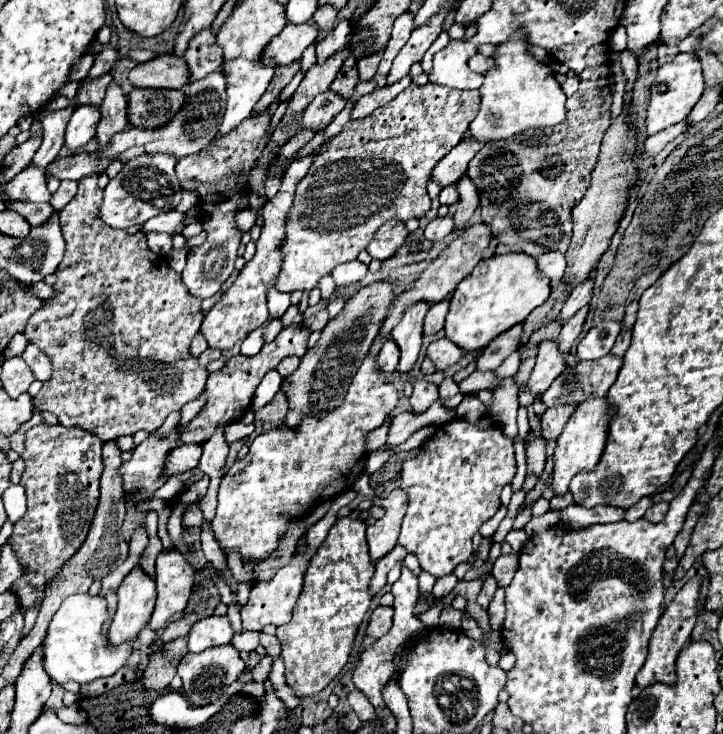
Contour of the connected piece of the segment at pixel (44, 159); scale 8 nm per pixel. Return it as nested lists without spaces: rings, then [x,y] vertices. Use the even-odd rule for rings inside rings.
[[[68,106],[64,110],[48,110],[42,114],[42,126],[44,126],[44,136],[42,144],[36,150],[32,164],[40,170],[46,170],[48,164],[52,164],[64,144],[64,128],[74,112],[74,106]]]

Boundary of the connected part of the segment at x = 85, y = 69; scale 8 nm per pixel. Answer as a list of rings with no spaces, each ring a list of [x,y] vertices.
[[[88,52],[88,56],[84,56],[84,60],[80,60],[80,64],[76,64],[76,68],[72,68],[72,80],[74,82],[84,80],[92,68],[92,62],[94,62],[94,56]]]

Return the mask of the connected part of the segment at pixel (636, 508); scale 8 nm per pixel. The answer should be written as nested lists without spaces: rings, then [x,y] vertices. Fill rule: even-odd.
[[[646,496],[646,498],[640,498],[634,506],[630,506],[628,510],[626,510],[626,518],[632,522],[632,520],[638,520],[638,518],[642,518],[644,516],[644,512],[648,510],[652,506],[652,500]]]

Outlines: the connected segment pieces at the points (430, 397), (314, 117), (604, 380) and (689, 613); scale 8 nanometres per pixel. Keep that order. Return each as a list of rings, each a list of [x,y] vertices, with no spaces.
[[[414,380],[412,382],[414,390],[410,396],[410,404],[414,412],[424,412],[434,400],[438,400],[438,386],[424,382],[424,380]]]
[[[332,90],[324,92],[324,94],[318,94],[308,104],[308,108],[304,110],[302,120],[300,120],[300,128],[320,132],[344,110],[344,106],[346,106],[346,100],[340,98],[338,94],[334,94]]]
[[[606,354],[600,360],[578,362],[576,366],[566,366],[562,376],[558,376],[552,386],[542,395],[543,403],[549,408],[555,404],[582,404],[584,400],[604,398],[610,384],[616,380],[622,358]]]
[[[692,576],[674,596],[674,600],[666,606],[664,614],[658,620],[658,626],[652,634],[650,640],[650,650],[648,650],[648,658],[642,666],[642,670],[636,674],[636,684],[640,688],[654,684],[654,682],[664,682],[664,684],[674,684],[676,682],[676,656],[678,652],[688,644],[692,628],[696,624],[698,618],[698,594],[700,594],[700,584],[702,578],[700,576]]]

